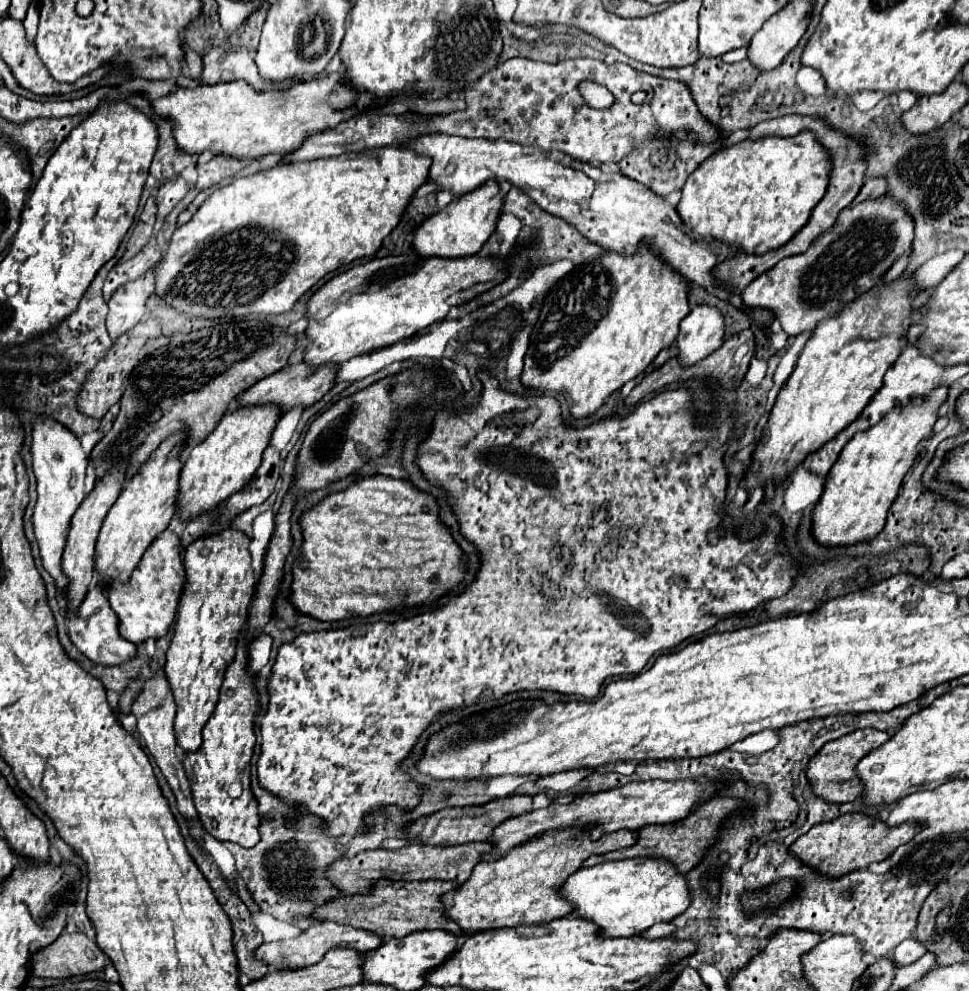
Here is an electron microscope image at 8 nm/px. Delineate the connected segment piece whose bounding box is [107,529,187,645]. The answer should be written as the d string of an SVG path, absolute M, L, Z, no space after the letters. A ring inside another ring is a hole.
M167 529L143 553L141 563L139 567L135 567L129 583L127 585L113 583L107 589L107 599L119 617L119 629L123 637L127 637L127 641L135 645L141 645L147 639L165 637L175 621L177 605L185 583L187 583L187 573L181 557L181 541L171 529Z

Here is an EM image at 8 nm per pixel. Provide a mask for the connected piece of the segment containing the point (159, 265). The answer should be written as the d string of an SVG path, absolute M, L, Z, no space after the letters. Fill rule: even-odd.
M383 147L383 149L371 149L371 151L381 151L381 155L369 155L369 153L347 153L347 155L339 155L339 157L331 157L331 159L313 159L313 161L305 161L305 163L285 163L285 165L275 165L273 169L267 171L259 171L255 175L249 177L239 177L233 183L217 189L199 209L197 213L191 217L191 221L187 221L185 225L181 225L175 233L173 239L169 243L167 253L155 263L155 295L171 309L179 311L179 313L187 313L193 317L203 317L203 319L219 319L219 317L243 317L243 315L253 315L253 313L265 313L265 315L277 315L277 313L285 313L291 311L293 303L307 291L311 289L319 279L323 279L327 273L337 271L343 265L349 265L355 259L361 257L369 257L373 255L383 239L395 229L395 225L399 223L411 195L421 187L419 181L423 181L423 173L427 173L427 165L431 165L431 161L427 161L427 157L419 157L419 153L407 153L407 149L391 149L391 147Z

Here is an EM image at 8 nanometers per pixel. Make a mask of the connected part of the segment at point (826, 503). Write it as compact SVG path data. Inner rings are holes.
M947 385L933 389L933 393L929 393L923 401L923 405L899 405L895 409L891 409L877 425L873 425L871 429L857 433L841 451L839 459L835 461L835 465L831 467L829 475L825 477L825 489L823 495L819 499L819 503L813 509L813 525L811 525L811 533L813 539L823 545L823 547L843 547L843 545L855 545L855 543L863 543L863 541L871 541L875 539L883 525L885 525L885 517L887 511L893 503L893 499L897 497L897 489L903 483L905 473L911 469L917 453L919 453L919 441L927 435L931 435L933 431L933 423L937 421L937 409L939 405L947 399Z

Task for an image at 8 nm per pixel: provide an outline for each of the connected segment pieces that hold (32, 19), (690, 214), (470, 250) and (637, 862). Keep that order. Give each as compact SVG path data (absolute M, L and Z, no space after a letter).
M31 3L29 11L27 11L27 17L23 21L27 39L35 39L35 35L37 35L37 23L39 23L39 9L37 9L37 3Z
M803 131L785 139L765 137L759 141L741 141L713 153L687 177L677 211L685 227L695 235L719 241L729 249L739 249L739 253L763 255L779 249L807 223L813 207L827 189L827 177L829 155L815 141L811 131Z
M483 185L475 193L463 197L463 201L451 201L447 209L433 213L427 217L415 231L411 241L411 249L421 257L445 257L445 259L459 259L467 255L479 253L485 245L489 235L495 231L497 219L501 215L503 197L499 185Z
M637 857L637 859L623 859L623 861L607 861L589 869L575 871L559 889L559 897L569 901L583 919L595 923L599 927L599 937L633 937L643 929L649 929L655 923L667 923L673 917L681 915L689 907L689 891L685 877L675 873L667 861L655 861L651 857Z

